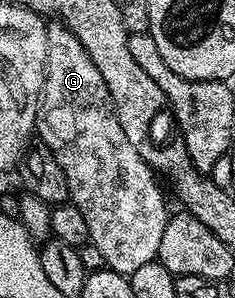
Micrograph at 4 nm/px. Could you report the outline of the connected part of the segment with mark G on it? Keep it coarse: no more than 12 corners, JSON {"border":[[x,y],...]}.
{"border":[[46,25],[36,133],[106,267],[154,261],[171,210],[107,84]]}

